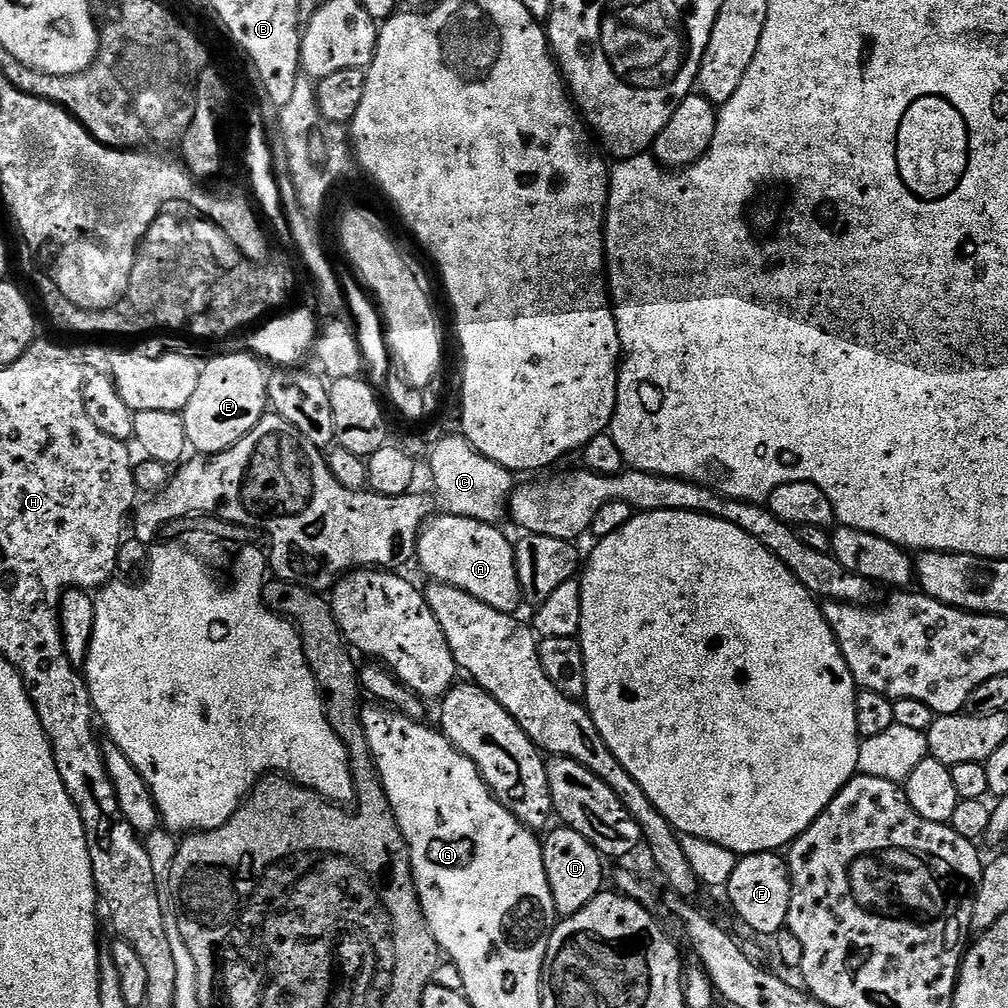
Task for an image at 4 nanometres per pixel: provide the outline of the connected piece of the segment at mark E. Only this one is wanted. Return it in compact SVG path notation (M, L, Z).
M244 350L216 356L201 367L198 390L194 390L184 416L189 445L197 453L211 454L234 446L266 415L268 376L263 367L259 359Z

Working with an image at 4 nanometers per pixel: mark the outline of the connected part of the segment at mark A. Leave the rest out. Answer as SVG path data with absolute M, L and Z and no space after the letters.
M436 514L420 529L416 543L415 559L429 581L449 584L474 598L494 606L494 610L509 614L519 613L522 608L516 549L513 541L507 540L494 524L478 522L474 518Z

